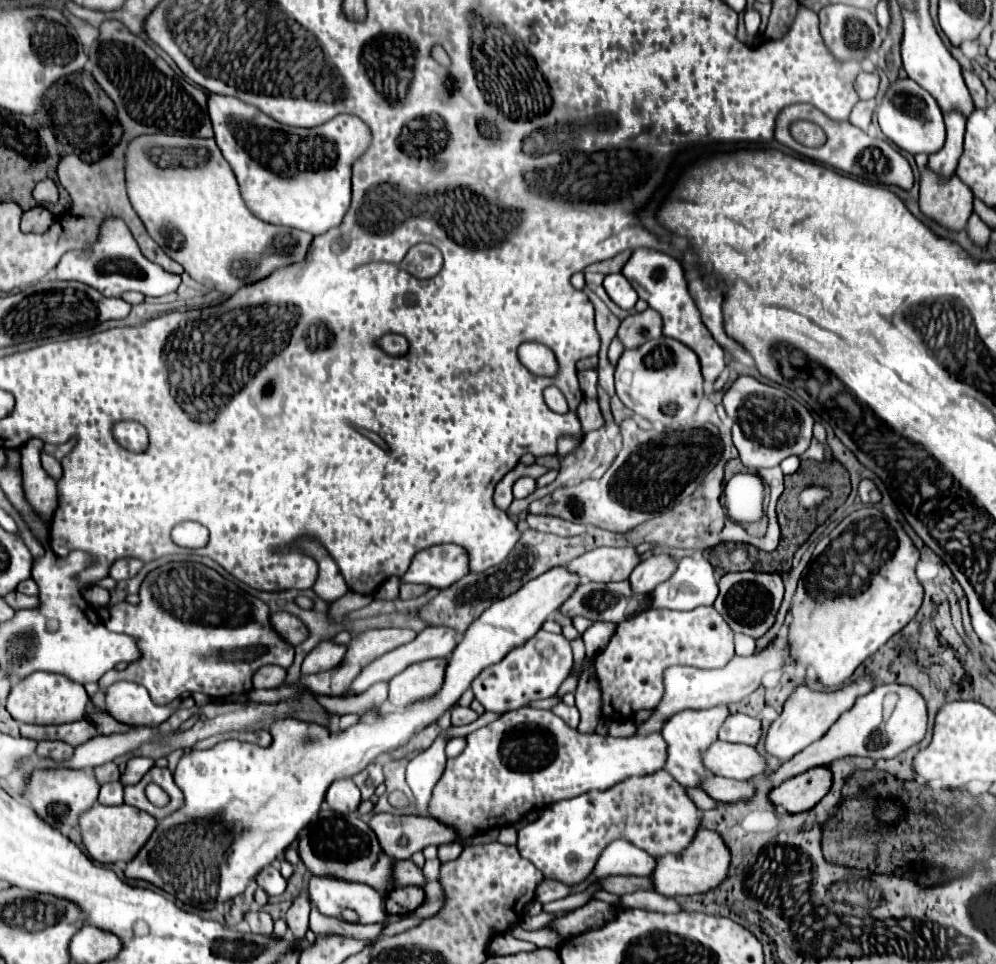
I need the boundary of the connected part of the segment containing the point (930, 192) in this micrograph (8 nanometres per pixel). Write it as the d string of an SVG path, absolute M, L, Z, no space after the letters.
M916 154L920 168L920 210L940 226L962 232L972 214L972 192L956 174L946 182L930 172L926 160L926 154Z

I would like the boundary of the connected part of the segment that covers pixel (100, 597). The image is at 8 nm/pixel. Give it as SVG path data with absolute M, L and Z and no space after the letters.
M100 586L84 588L84 590L82 590L82 596L84 596L84 600L86 600L88 604L92 604L92 606L96 606L96 608L106 606L108 600L110 600L110 592L104 590L104 588L100 588Z

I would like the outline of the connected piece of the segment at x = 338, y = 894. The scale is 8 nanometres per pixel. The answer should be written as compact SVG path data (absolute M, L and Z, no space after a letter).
M310 876L308 896L310 904L324 916L342 918L342 912L350 908L358 914L360 924L382 922L388 918L384 898L368 884L344 882L334 876Z

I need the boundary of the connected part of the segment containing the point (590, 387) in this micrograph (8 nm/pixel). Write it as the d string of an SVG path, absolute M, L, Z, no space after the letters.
M584 370L578 374L580 388L588 398L596 398L596 386L598 386L598 372L596 370Z

